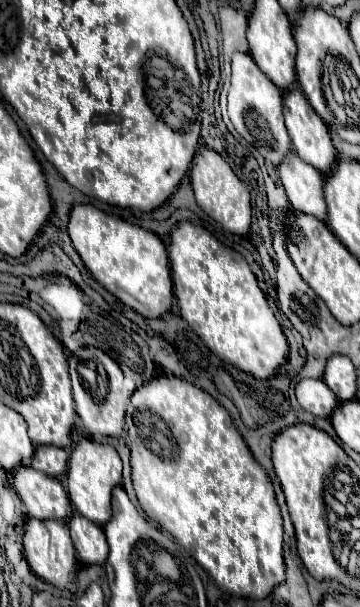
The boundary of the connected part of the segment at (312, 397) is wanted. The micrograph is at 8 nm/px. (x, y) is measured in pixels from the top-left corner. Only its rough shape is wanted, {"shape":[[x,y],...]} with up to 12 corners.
{"shape":[[322,379],[296,385],[298,403],[318,417],[330,417],[336,395]]}

